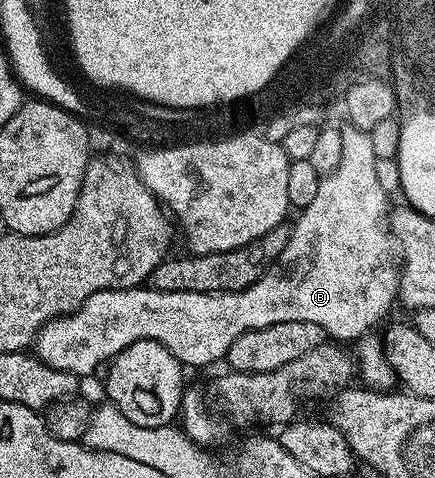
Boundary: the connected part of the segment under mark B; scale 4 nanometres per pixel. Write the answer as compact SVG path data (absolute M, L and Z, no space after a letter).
M347 124L342 127L343 135L341 136L341 164L337 164L337 168L332 174L325 174L320 177L319 187L317 188L317 197L314 198L309 205L303 210L298 211L299 219L293 222L291 226L291 235L285 244L285 248L281 252L281 256L265 271L261 277L253 283L249 288L244 290L221 290L218 294L202 294L201 292L161 292L150 288L136 288L134 290L102 290L93 296L89 296L83 303L78 306L71 314L63 314L59 318L47 322L39 329L35 335L33 343L34 357L41 359L46 366L51 366L55 370L64 370L76 376L84 376L83 374L91 374L99 365L106 363L108 360L120 354L125 348L129 348L129 344L133 344L137 340L153 340L157 344L161 344L176 358L184 367L190 366L207 366L210 362L226 359L227 350L233 344L233 340L237 340L237 336L241 336L250 330L257 328L269 328L269 324L285 324L285 320L309 320L313 324L317 324L323 330L324 335L330 336L335 340L347 340L343 338L357 338L365 333L370 326L375 326L387 314L387 309L391 305L396 305L397 291L399 288L399 271L397 265L397 254L393 249L393 238L389 233L389 196L381 188L381 184L377 181L377 158L373 152L373 143L368 131L358 130L356 126Z

